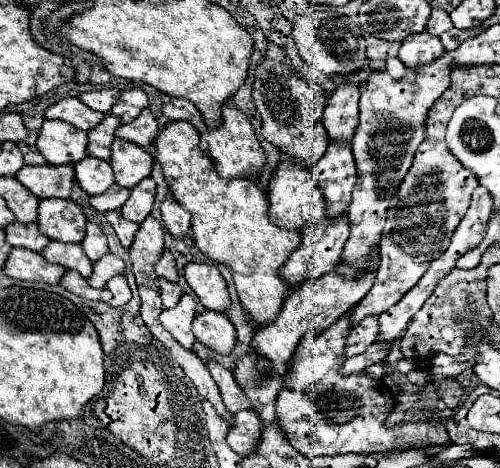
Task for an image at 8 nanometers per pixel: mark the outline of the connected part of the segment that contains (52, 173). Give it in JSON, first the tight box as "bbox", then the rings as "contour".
{"bbox":[16,166,74,200],"contour":[[[24,166],[16,178],[40,200],[44,198],[70,198],[74,166]]]}

